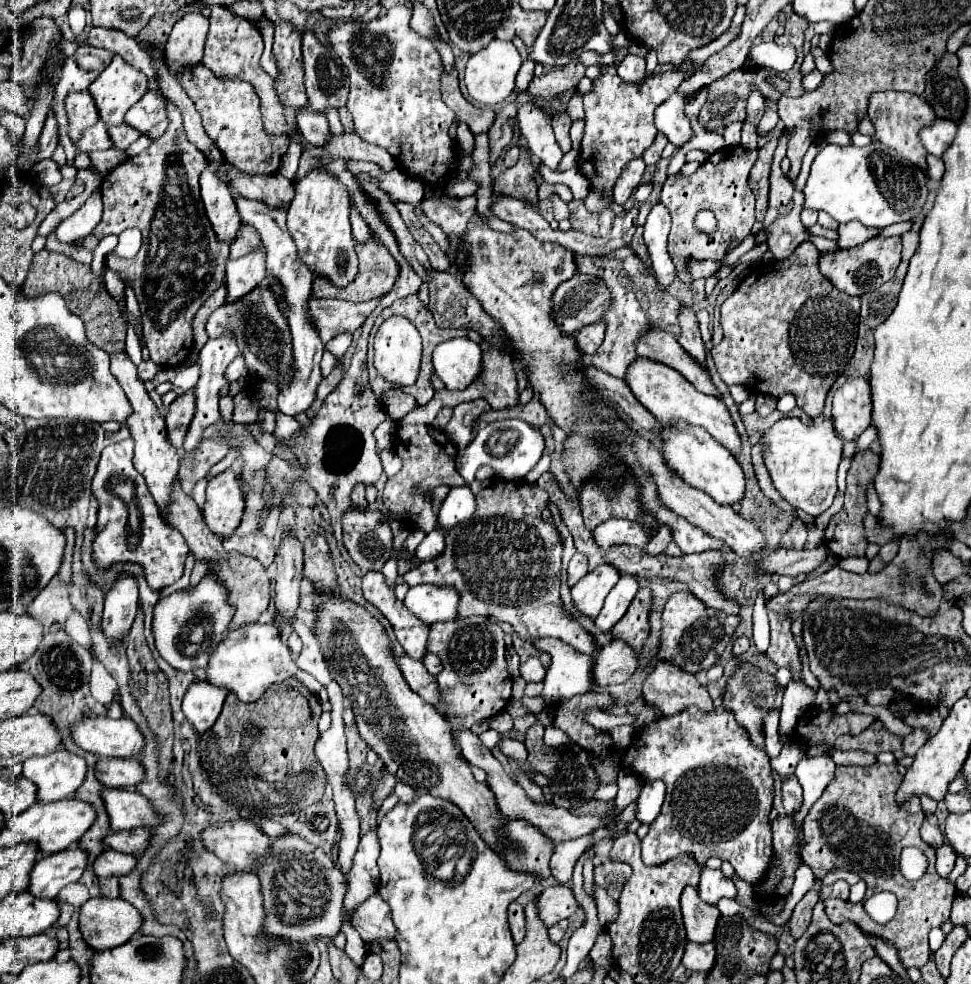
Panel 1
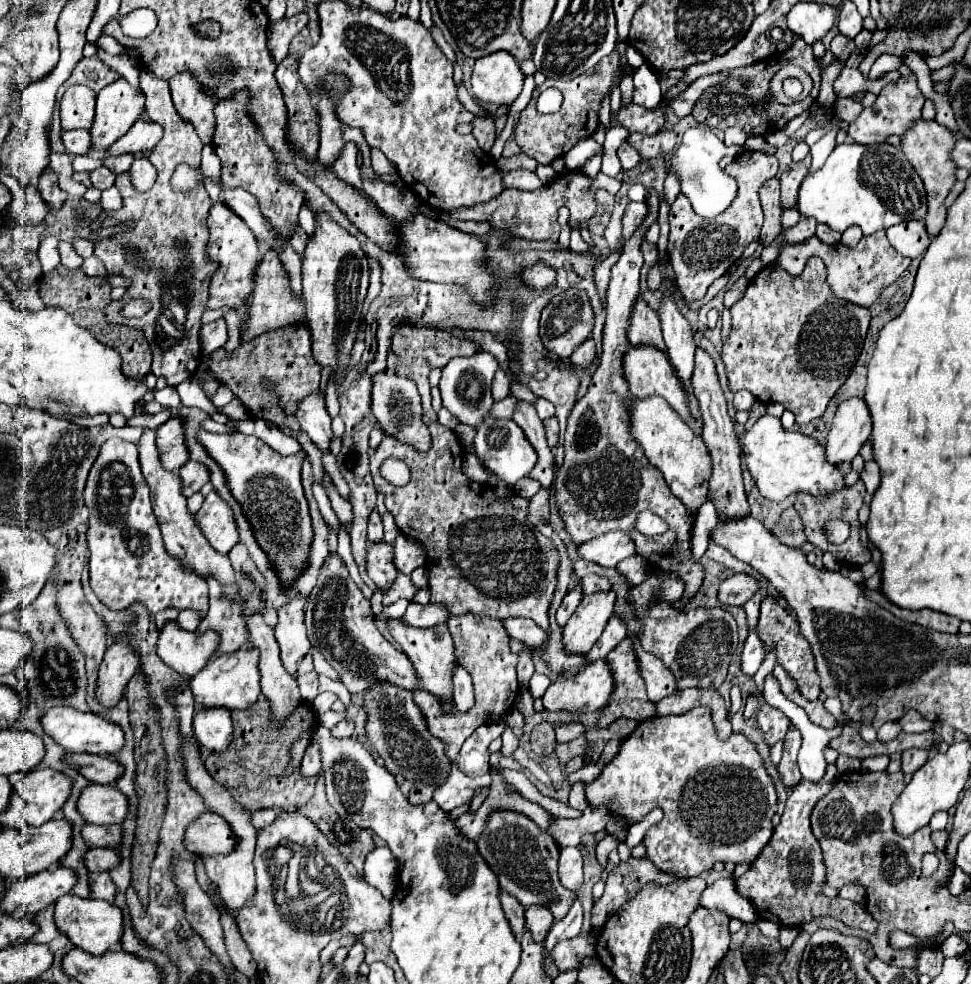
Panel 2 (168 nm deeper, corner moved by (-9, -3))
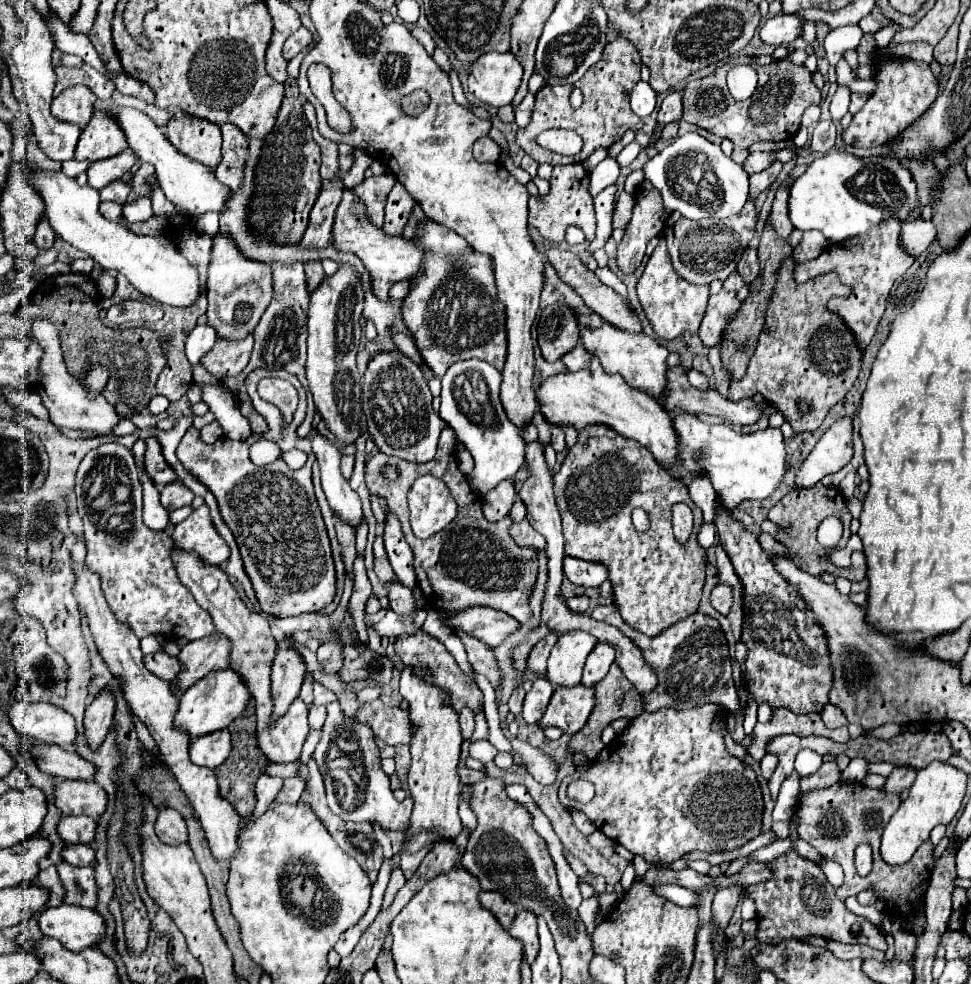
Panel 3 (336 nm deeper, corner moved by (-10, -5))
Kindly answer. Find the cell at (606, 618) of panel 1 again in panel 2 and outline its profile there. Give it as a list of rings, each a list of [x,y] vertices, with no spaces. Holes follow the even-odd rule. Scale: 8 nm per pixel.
[[[613,616],[613,618],[607,622],[601,638],[599,638],[599,640],[595,642],[595,646],[589,650],[589,654],[587,654],[587,658],[585,658],[587,664],[593,664],[593,662],[597,662],[597,660],[603,660],[611,650],[615,650],[617,644],[625,638],[625,632],[627,632],[625,624],[623,624],[619,618]]]

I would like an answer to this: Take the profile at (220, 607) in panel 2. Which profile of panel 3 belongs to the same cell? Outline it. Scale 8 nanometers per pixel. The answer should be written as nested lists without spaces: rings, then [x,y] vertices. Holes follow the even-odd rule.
[[[214,632],[214,636],[204,636],[188,642],[178,658],[182,660],[184,670],[176,678],[176,690],[186,690],[190,684],[198,682],[200,676],[206,676],[212,670],[230,666],[232,642],[222,632]]]

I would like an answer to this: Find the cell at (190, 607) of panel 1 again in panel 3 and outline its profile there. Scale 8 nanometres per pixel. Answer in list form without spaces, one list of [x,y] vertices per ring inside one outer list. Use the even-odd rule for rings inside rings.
[[[156,652],[156,654],[144,656],[144,664],[150,672],[160,676],[162,680],[174,680],[174,676],[178,676],[182,672],[182,664],[180,664],[178,656],[170,656],[166,652]]]

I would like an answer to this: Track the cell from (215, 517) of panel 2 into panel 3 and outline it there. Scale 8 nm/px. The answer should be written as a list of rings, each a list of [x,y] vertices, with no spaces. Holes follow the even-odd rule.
[[[206,504],[196,508],[186,520],[174,526],[172,540],[180,548],[186,548],[196,552],[198,556],[204,556],[204,560],[212,564],[222,564],[230,556],[230,548],[214,528],[210,510]]]

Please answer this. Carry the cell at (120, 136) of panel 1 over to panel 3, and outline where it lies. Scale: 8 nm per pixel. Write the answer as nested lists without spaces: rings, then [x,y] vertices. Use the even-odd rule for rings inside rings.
[[[114,180],[114,182],[110,182],[108,186],[104,186],[100,190],[100,198],[102,200],[114,200],[118,204],[124,204],[128,194],[130,194],[130,186],[124,180]]]

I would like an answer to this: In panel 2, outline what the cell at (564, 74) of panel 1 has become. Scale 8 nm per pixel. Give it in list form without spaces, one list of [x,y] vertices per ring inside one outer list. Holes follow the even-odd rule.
[[[615,50],[613,54],[605,56],[595,68],[587,70],[585,74],[581,74],[569,82],[547,78],[541,86],[537,86],[533,90],[533,96],[531,96],[527,108],[519,114],[519,124],[513,130],[515,142],[519,144],[519,148],[527,156],[535,158],[539,164],[551,164],[555,158],[561,158],[563,154],[567,154],[579,140],[589,138],[599,128],[599,124],[601,124],[599,122],[599,108],[601,108],[603,98],[611,96],[613,84],[621,84],[621,80],[631,74],[633,74],[633,68],[621,66],[619,52]],[[547,88],[557,88],[563,94],[563,104],[557,112],[542,114],[537,112],[535,102],[537,102],[537,96]]]

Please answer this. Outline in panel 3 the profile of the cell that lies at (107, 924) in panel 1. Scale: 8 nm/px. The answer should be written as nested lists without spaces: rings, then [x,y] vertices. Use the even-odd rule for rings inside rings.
[[[72,904],[46,908],[38,922],[46,936],[60,940],[72,952],[98,946],[106,934],[106,920],[96,910]]]

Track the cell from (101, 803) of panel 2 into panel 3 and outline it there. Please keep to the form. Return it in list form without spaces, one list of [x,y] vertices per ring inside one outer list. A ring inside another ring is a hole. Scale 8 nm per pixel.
[[[64,780],[56,788],[56,806],[64,812],[64,816],[92,816],[100,820],[102,812],[106,812],[108,794],[96,782],[82,780]]]

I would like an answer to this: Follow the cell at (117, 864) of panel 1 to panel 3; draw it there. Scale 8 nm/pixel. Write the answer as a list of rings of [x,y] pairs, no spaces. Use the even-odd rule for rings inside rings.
[[[76,844],[66,846],[66,850],[62,850],[62,858],[72,866],[92,866],[96,862],[96,852],[88,844]]]

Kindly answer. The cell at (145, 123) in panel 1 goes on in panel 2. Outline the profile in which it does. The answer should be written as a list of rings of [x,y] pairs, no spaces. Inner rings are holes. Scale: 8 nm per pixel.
[[[137,120],[131,126],[131,130],[105,152],[105,156],[121,156],[121,154],[145,152],[145,150],[153,148],[161,140],[161,136],[163,136],[161,124]]]

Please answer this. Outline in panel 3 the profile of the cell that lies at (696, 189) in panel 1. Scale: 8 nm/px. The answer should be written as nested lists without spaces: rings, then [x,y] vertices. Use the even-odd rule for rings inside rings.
[[[774,162],[766,170],[750,176],[750,198],[736,216],[730,216],[726,220],[716,220],[710,226],[702,226],[700,222],[688,220],[684,216],[676,216],[676,212],[668,216],[664,226],[664,234],[668,238],[668,252],[670,252],[674,270],[684,280],[696,286],[706,286],[712,280],[726,280],[736,270],[736,264],[744,248],[750,244],[750,240],[756,234],[756,224],[758,224],[756,198],[768,190],[768,186],[778,178],[780,170],[782,170],[782,162]]]

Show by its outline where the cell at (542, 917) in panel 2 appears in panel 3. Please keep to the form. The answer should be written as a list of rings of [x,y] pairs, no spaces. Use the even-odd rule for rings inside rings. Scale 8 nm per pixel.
[[[520,910],[516,914],[516,920],[510,928],[510,934],[518,940],[524,942],[524,954],[526,954],[526,960],[532,964],[534,958],[538,956],[538,950],[540,950],[540,944],[538,944],[538,924],[536,924],[536,914],[534,912],[526,912],[526,910]]]

